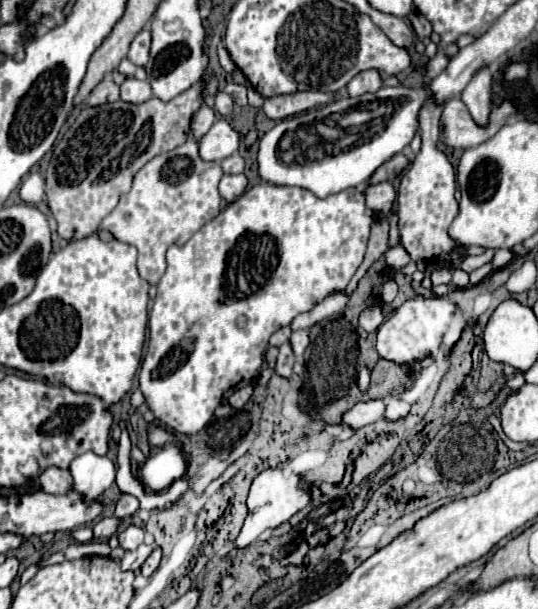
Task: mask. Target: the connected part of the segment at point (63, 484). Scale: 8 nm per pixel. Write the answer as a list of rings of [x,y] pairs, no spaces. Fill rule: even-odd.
[[[57,467],[45,469],[39,475],[39,483],[41,483],[41,491],[53,493],[53,495],[63,495],[69,491],[69,487],[73,487],[73,479],[71,479],[69,471],[57,469]]]

